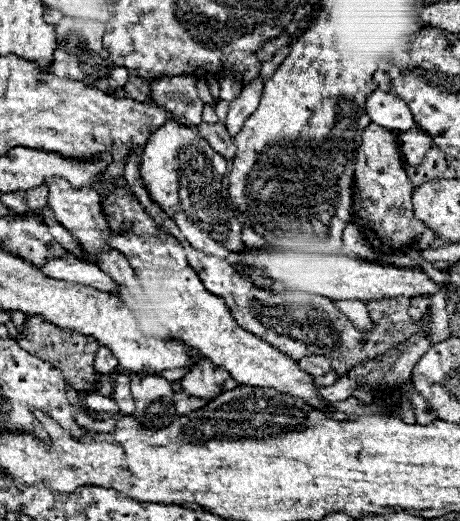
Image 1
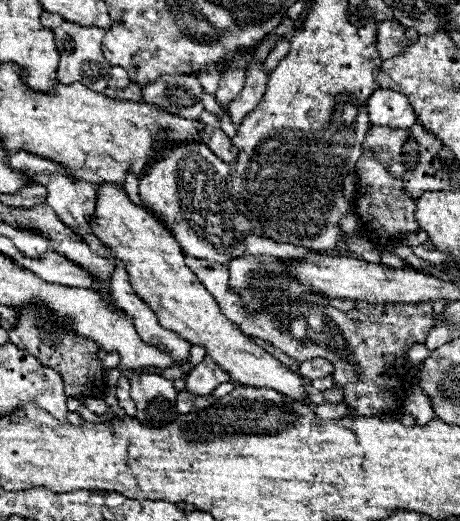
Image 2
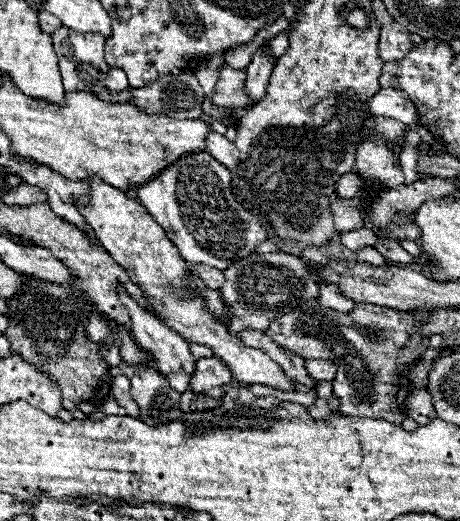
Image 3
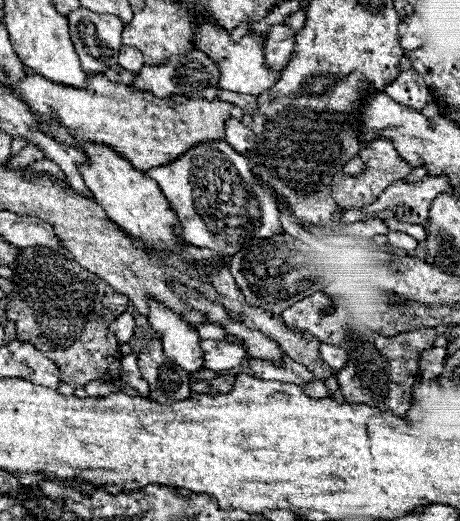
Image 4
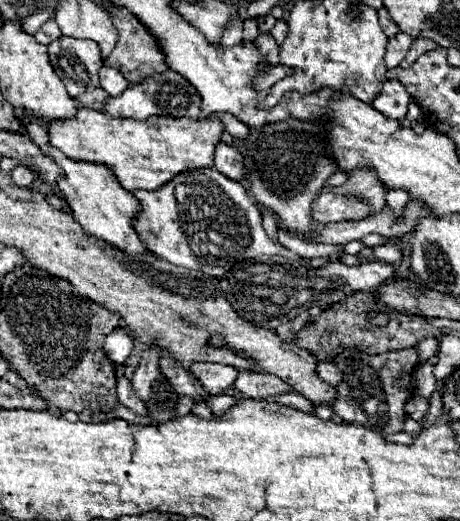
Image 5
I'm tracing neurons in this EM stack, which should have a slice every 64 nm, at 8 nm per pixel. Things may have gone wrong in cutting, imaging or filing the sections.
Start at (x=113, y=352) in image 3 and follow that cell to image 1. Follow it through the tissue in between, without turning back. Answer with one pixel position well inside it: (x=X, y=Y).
(x=105, y=363)

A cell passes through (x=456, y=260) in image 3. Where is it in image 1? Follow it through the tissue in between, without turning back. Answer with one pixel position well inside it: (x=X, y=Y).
(x=457, y=210)

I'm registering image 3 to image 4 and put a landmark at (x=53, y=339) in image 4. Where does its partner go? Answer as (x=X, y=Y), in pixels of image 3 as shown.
(x=45, y=363)

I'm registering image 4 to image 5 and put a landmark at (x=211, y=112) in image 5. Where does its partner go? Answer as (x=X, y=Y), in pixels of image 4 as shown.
(x=226, y=93)

